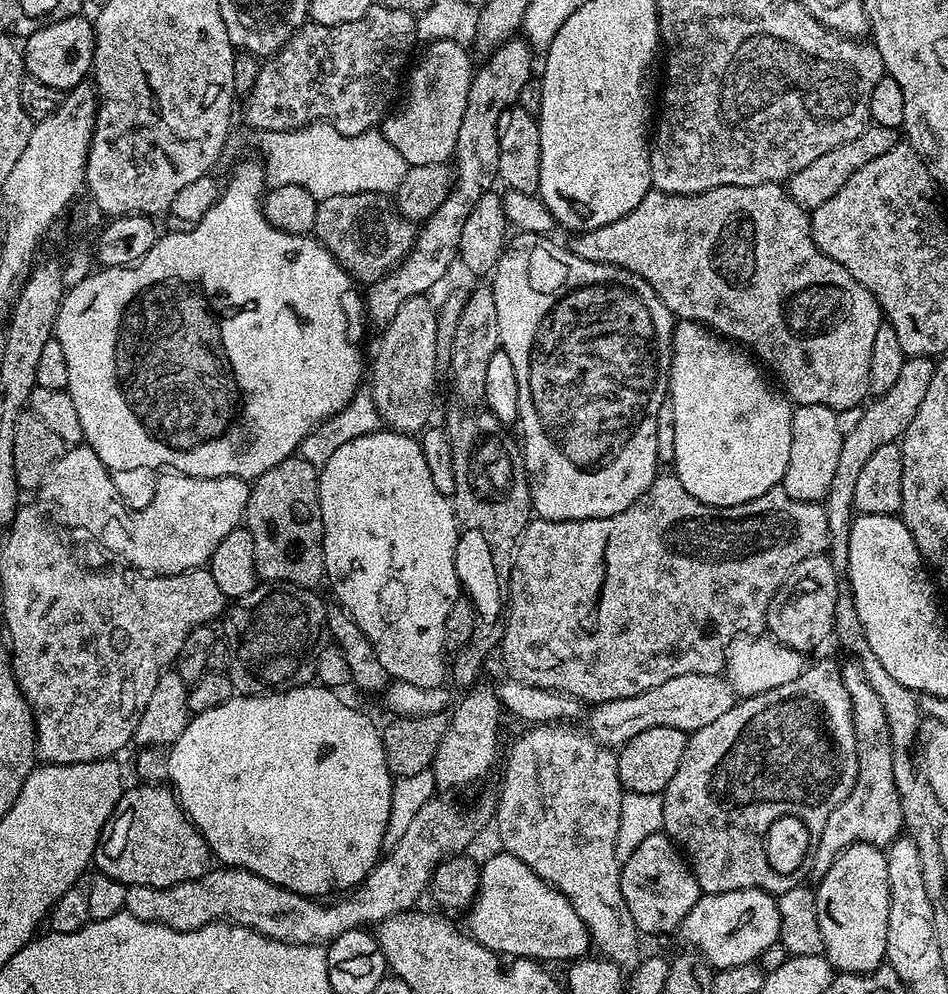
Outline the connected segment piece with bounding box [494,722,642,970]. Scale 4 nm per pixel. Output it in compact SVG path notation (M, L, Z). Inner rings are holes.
M560 722L537 724L513 742L504 764L504 777L500 780L500 796L495 797L494 829L504 843L501 844L503 851L526 862L538 878L558 889L570 906L578 910L578 918L588 927L591 943L600 947L599 955L605 960L613 960L621 970L631 970L642 959L641 933L636 920L630 918L626 898L622 898L622 865L614 854L618 814L622 814L622 798L626 791L618 778L617 753L609 745L599 744L587 731L564 727L568 726Z

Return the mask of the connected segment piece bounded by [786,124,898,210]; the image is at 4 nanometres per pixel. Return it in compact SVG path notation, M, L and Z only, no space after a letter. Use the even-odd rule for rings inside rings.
M872 124L866 130L862 130L862 134L858 134L858 138L850 138L850 142L842 142L842 146L834 146L830 150L826 150L826 154L822 154L814 162L810 162L810 166L798 170L798 174L791 176L786 182L788 197L794 202L798 202L798 206L802 206L805 210L822 206L822 202L834 198L834 194L838 194L838 190L842 190L842 186L846 186L846 182L850 182L850 177L856 171L862 170L862 166L866 166L866 162L874 162L874 158L886 154L886 150L893 148L897 142L897 129Z

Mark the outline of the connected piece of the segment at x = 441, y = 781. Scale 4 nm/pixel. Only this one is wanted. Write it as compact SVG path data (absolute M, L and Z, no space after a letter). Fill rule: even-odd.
M473 687L463 695L466 697L462 700L457 699L451 709L446 738L442 738L438 754L434 754L434 762L430 769L436 779L437 789L464 788L467 784L482 779L496 760L496 751L500 748L502 707L491 687L480 687Z

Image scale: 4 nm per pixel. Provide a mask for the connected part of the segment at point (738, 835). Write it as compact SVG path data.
M820 660L817 664L809 663L794 682L786 682L769 692L763 692L757 696L750 696L741 699L722 718L717 718L715 722L710 722L710 726L702 726L702 730L691 733L686 742L686 752L682 754L682 762L678 762L678 770L674 770L674 778L663 790L664 805L662 806L662 818L664 819L663 831L669 840L675 842L686 853L690 861L692 875L698 882L701 893L709 892L729 892L739 888L757 888L763 892L779 894L791 888L801 887L809 879L809 872L798 872L794 878L782 878L766 866L764 856L762 856L762 842L766 848L766 840L770 844L770 828L776 820L782 818L804 818L812 832L810 846L818 846L818 838L822 834L822 826L826 826L826 818L835 808L848 797L850 790L854 790L854 782L858 778L858 754L856 753L856 739L854 738L854 722L852 721L851 698L843 684L843 674L838 664L832 660Z

